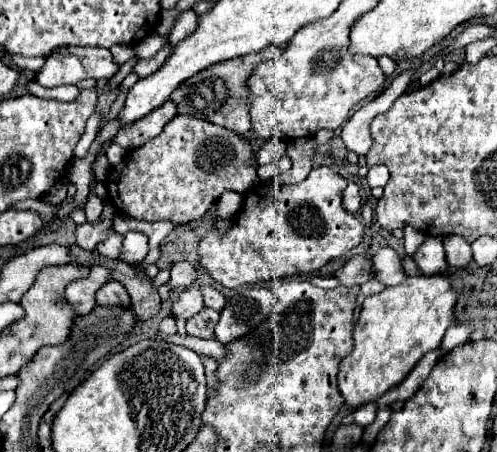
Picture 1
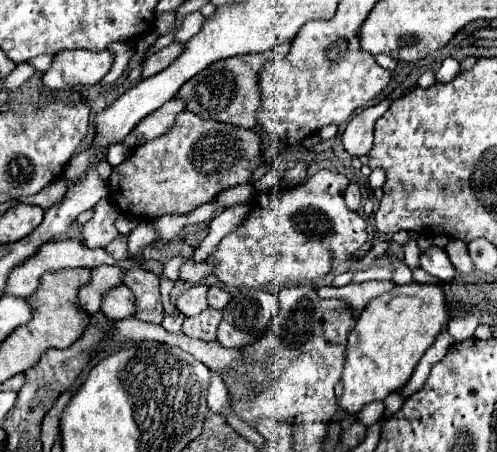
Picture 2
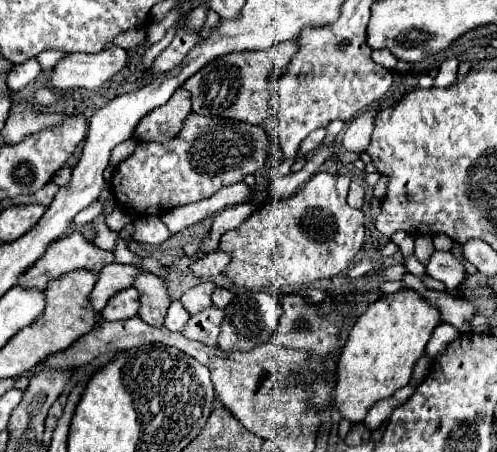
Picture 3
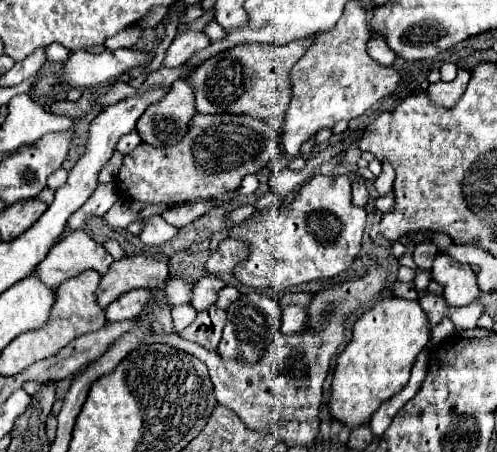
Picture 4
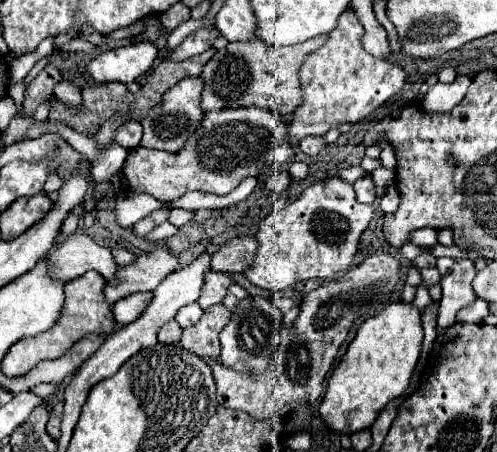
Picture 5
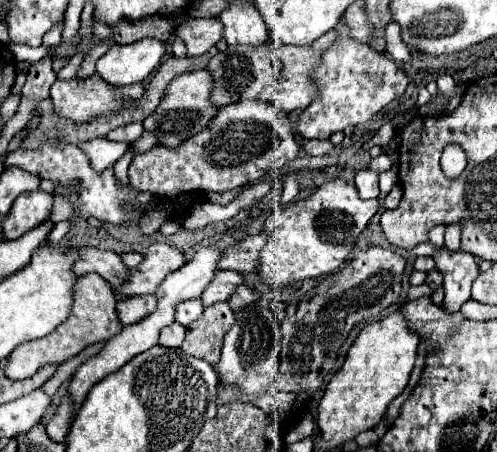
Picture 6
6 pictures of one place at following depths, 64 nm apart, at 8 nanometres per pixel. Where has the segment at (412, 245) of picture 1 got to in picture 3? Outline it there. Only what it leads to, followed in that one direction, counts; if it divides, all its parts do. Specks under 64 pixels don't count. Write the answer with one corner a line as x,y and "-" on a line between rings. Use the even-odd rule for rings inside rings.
410,254
410,256
406,256
406,262
404,262
404,266
408,268
408,272
410,272
410,274
414,274
414,276
418,276
418,278
422,278
422,276
426,274
426,270
424,270
424,266
420,264
420,260
416,258
416,254

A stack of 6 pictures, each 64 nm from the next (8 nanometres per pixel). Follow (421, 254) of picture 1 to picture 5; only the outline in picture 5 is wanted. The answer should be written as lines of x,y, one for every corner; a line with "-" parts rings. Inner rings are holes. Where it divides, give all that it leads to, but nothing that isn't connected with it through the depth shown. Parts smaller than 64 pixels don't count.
438,258
436,268
440,270
440,314
438,314
438,332
444,332
456,322
456,312
476,300
472,280
476,276
474,262
456,260
456,258

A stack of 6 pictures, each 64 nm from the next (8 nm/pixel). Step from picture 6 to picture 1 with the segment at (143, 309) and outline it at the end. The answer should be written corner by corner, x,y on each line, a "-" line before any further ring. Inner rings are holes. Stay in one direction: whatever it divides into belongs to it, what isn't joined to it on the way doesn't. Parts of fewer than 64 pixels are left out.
108,280
98,292
96,292
96,302
106,304
106,306
128,306
130,296
126,288
118,280

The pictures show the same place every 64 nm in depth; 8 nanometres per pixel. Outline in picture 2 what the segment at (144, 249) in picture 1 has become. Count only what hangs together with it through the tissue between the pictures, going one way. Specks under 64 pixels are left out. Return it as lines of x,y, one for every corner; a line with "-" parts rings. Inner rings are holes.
140,224
138,228
134,228
128,236
128,254
132,258
140,258
142,250
146,246
150,246
154,242
154,228
150,224

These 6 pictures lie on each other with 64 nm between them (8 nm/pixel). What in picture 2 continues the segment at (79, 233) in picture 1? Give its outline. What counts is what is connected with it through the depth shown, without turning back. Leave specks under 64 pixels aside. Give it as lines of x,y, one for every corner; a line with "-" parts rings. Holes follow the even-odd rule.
108,197
100,200
94,208
92,220
82,226
82,244
88,244
88,248
102,248
112,242
118,236
114,228
118,214
120,210
112,200

